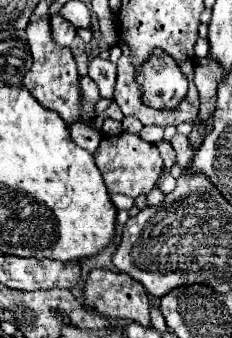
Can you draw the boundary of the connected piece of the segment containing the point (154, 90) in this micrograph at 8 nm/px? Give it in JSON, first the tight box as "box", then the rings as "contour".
{"box":[136,50,188,110],"contour":[[[152,50],[136,74],[136,84],[140,86],[144,104],[156,110],[176,108],[188,90],[188,80],[184,80],[178,64],[164,50]]]}

